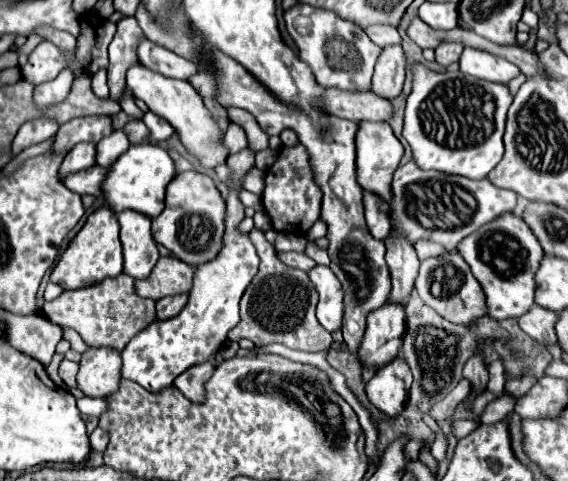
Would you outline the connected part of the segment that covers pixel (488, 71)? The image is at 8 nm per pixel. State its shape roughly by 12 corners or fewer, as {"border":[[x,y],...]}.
{"border":[[464,47],[462,73],[508,83],[520,73],[514,63],[488,51]]}

